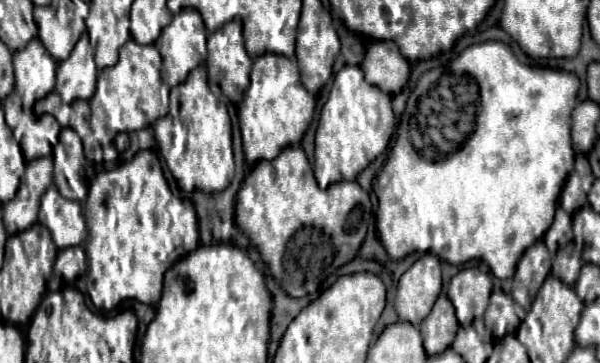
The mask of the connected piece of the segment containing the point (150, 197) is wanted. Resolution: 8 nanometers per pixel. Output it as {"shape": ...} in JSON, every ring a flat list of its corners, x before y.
{"shape":[[139,151,135,159,99,173,89,185,83,214,89,229,83,243,88,265,87,294,93,305,103,311,111,311,125,299,157,305,165,271,187,255,191,247,199,247,193,203,173,195,153,151]]}

